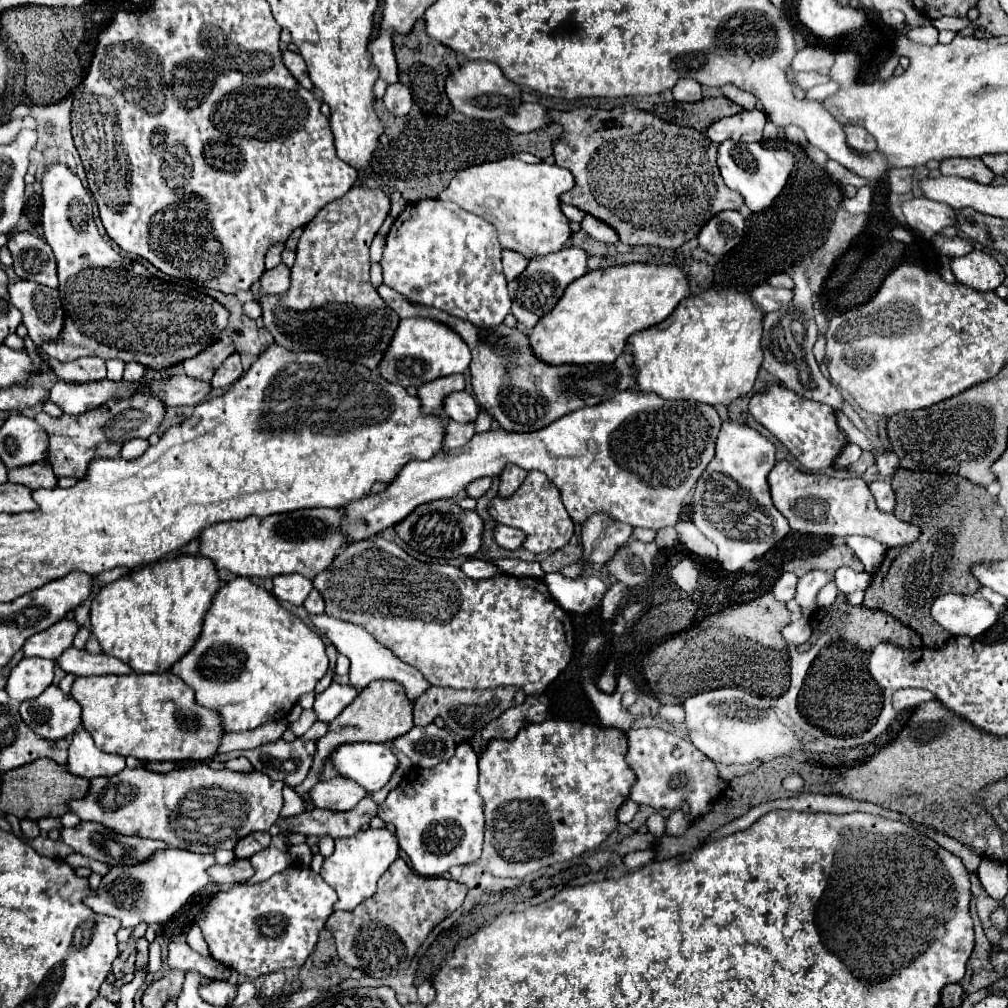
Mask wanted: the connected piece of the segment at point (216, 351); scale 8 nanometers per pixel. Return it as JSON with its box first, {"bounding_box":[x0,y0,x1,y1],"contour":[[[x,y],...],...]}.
{"bounding_box":[182,341,236,381],"contour":[[[214,341],[214,345],[208,345],[202,353],[198,353],[198,357],[182,363],[184,373],[188,377],[196,377],[196,379],[202,379],[202,381],[210,381],[212,375],[214,375],[214,371],[234,351],[236,351],[236,347],[232,343],[228,345],[224,341]]]}

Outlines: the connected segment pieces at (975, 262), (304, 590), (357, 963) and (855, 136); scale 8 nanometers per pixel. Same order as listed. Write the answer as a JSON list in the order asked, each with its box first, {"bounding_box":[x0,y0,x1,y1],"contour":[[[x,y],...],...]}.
[{"bounding_box":[950,251,1004,291],"contour":[[[972,251],[964,257],[950,259],[950,269],[960,285],[976,291],[994,291],[1004,281],[1000,263],[984,251]]]},{"bounding_box":[272,573,312,605],"contour":[[[300,573],[274,577],[272,593],[280,601],[286,601],[286,603],[292,603],[292,605],[302,605],[310,591],[312,591],[312,579],[302,577]]]},{"bounding_box":[326,857,468,977],"contour":[[[398,857],[380,877],[374,897],[366,899],[354,911],[332,913],[326,921],[326,929],[332,933],[338,955],[346,965],[362,969],[372,977],[382,977],[386,971],[406,969],[410,965],[428,933],[462,905],[466,891],[468,887],[454,879],[420,877]]]},{"bounding_box":[844,125,876,153],"contour":[[[844,125],[844,131],[848,135],[850,147],[854,147],[856,151],[868,153],[868,151],[876,149],[876,141],[874,141],[874,137],[870,137],[870,133],[866,133],[866,129],[862,129],[858,125]]]}]

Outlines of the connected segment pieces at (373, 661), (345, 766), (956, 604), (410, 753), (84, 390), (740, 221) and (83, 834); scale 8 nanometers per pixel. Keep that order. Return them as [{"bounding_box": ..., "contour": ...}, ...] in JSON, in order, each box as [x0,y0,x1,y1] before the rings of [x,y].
[{"bounding_box":[310,615,430,701],"contour":[[[310,615],[310,619],[314,623],[314,629],[320,635],[326,635],[326,639],[342,655],[346,655],[350,659],[350,685],[354,685],[356,689],[364,689],[374,679],[394,679],[394,681],[404,685],[408,699],[416,701],[430,687],[430,683],[422,677],[422,673],[418,669],[414,669],[412,665],[406,665],[404,661],[394,657],[392,649],[386,649],[386,645],[374,641],[374,637],[370,637],[370,633],[366,633],[366,629],[362,629],[360,625],[340,621],[340,619],[332,619],[328,615]]]},{"bounding_box":[330,743,398,793],"contour":[[[344,743],[332,751],[330,763],[340,777],[352,779],[372,793],[390,781],[398,759],[384,743]]]},{"bounding_box":[932,593,998,637],"contour":[[[948,593],[934,601],[932,617],[950,635],[978,637],[996,623],[998,613],[982,597]]]},{"bounding_box":[392,723,456,767],"contour":[[[430,723],[426,727],[412,727],[404,737],[394,739],[392,747],[412,759],[416,767],[434,767],[454,755],[456,741],[448,729]]]},{"bounding_box":[50,381,134,415],"contour":[[[58,381],[50,389],[50,401],[56,403],[68,415],[82,415],[94,407],[104,405],[108,399],[126,397],[134,393],[134,383],[126,381],[88,381],[88,383],[66,383]]]},{"bounding_box":[698,211,744,255],"contour":[[[722,211],[712,217],[698,233],[698,243],[710,255],[724,255],[740,243],[744,235],[744,217],[740,211]]]},{"bounding_box":[62,823,168,865],"contour":[[[78,823],[72,829],[62,829],[62,841],[70,845],[76,853],[92,857],[96,861],[108,863],[108,865],[134,865],[146,857],[150,857],[158,849],[168,849],[164,841],[152,841],[152,839],[142,839],[142,837],[126,837],[126,835],[116,835],[114,831],[102,827],[100,823]]]}]

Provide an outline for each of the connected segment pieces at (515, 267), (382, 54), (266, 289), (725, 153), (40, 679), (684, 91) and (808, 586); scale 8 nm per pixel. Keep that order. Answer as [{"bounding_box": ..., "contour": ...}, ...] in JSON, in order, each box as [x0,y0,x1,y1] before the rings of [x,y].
[{"bounding_box":[502,251,528,281],"contour":[[[502,251],[502,265],[504,265],[504,275],[508,281],[516,279],[528,265],[528,259],[524,255],[518,255],[516,251]]]},{"bounding_box":[368,33,398,85],"contour":[[[390,33],[378,35],[374,41],[370,41],[368,51],[372,53],[372,59],[380,71],[380,77],[388,85],[396,83],[398,81],[398,67],[396,67],[396,59],[394,59],[394,51],[392,51],[392,35]]]},{"bounding_box":[260,265,290,295],"contour":[[[278,265],[270,271],[264,271],[260,277],[260,291],[264,295],[280,295],[290,287],[290,269],[286,265]]]},{"bounding_box":[718,141,794,211],"contour":[[[724,141],[718,147],[718,167],[724,183],[746,199],[750,211],[764,211],[784,189],[794,167],[794,155],[786,149],[764,149],[760,143]]]},{"bounding_box":[6,657,54,701],"contour":[[[24,657],[10,673],[6,683],[6,693],[12,701],[28,701],[36,699],[54,677],[54,661],[38,659],[38,657]]]},{"bounding_box":[672,79,702,103],"contour":[[[678,79],[678,83],[672,89],[672,95],[676,101],[694,103],[702,99],[702,85],[694,79]]]},{"bounding_box":[794,570,830,617],"contour":[[[812,570],[802,575],[802,579],[798,579],[794,601],[800,605],[804,617],[818,607],[816,605],[816,595],[828,583],[828,579],[830,579],[830,575],[822,570]]]}]

